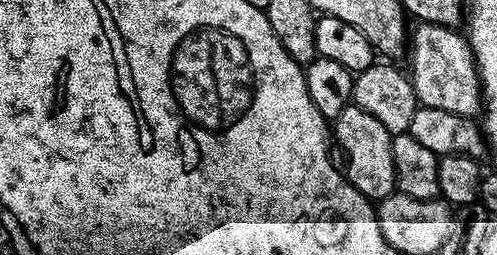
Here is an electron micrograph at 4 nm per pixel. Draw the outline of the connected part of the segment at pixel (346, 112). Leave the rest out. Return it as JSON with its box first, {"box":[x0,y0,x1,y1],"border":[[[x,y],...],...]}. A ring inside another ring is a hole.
{"box":[331,104,397,200],"border":[[[351,104],[343,108],[343,112],[339,112],[339,116],[332,123],[331,138],[339,154],[341,149],[341,154],[345,157],[345,177],[364,198],[380,200],[397,190],[395,156],[391,152],[393,135],[387,132],[387,128],[383,128],[383,124],[379,124],[379,120],[375,120],[375,116]]]}

